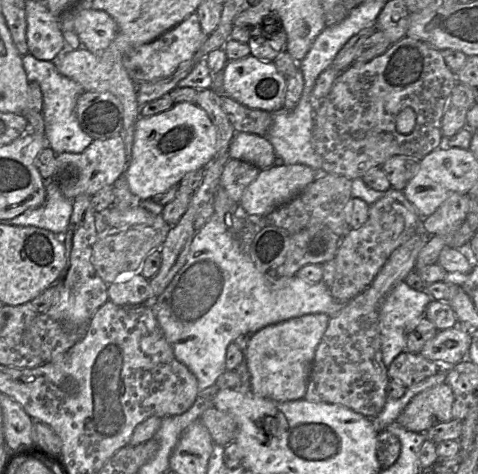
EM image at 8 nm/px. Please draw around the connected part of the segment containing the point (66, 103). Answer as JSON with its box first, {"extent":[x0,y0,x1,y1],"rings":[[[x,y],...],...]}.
{"extent":[22,53,93,154],"rings":[[[27,53],[22,55],[22,62],[27,80],[29,82],[37,82],[41,88],[43,96],[44,135],[48,147],[52,148],[56,154],[63,152],[83,152],[93,142],[93,139],[82,130],[76,116],[75,107],[77,99],[85,92],[81,85],[62,75],[58,71],[54,61],[39,60],[30,53]]]}

